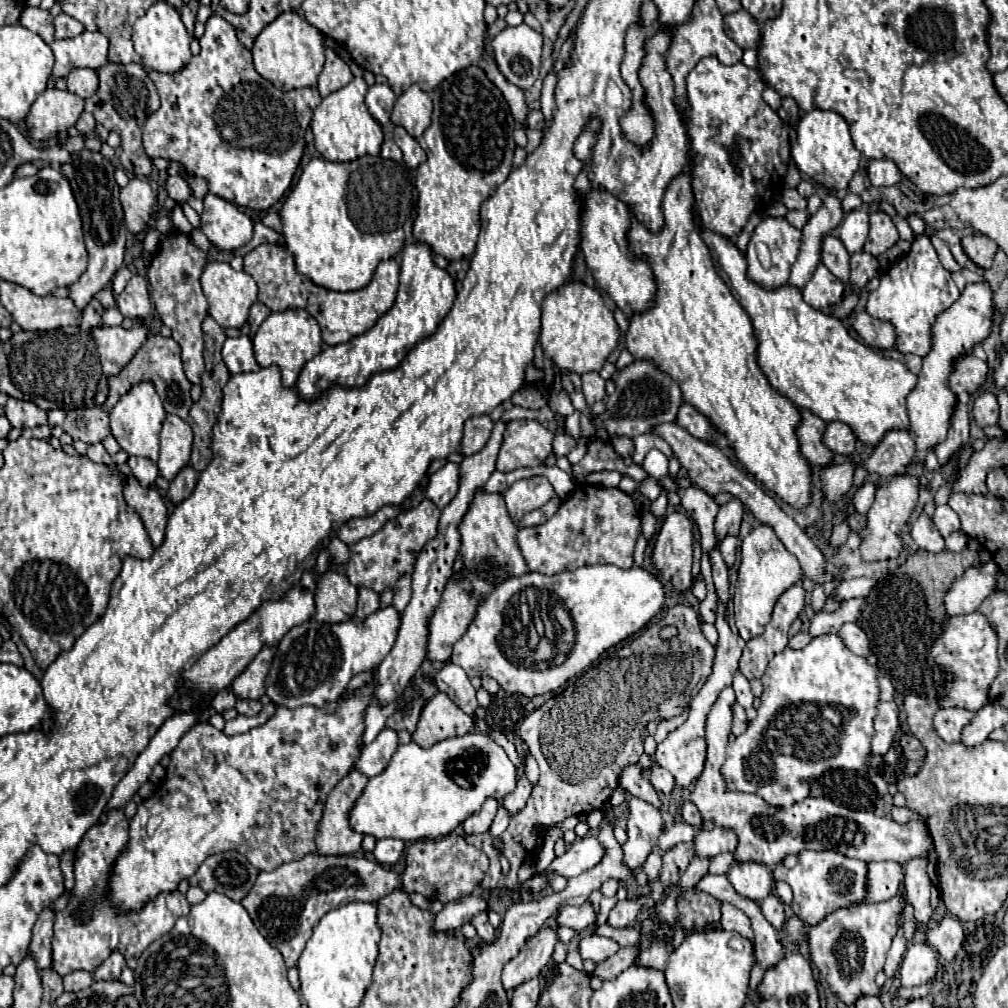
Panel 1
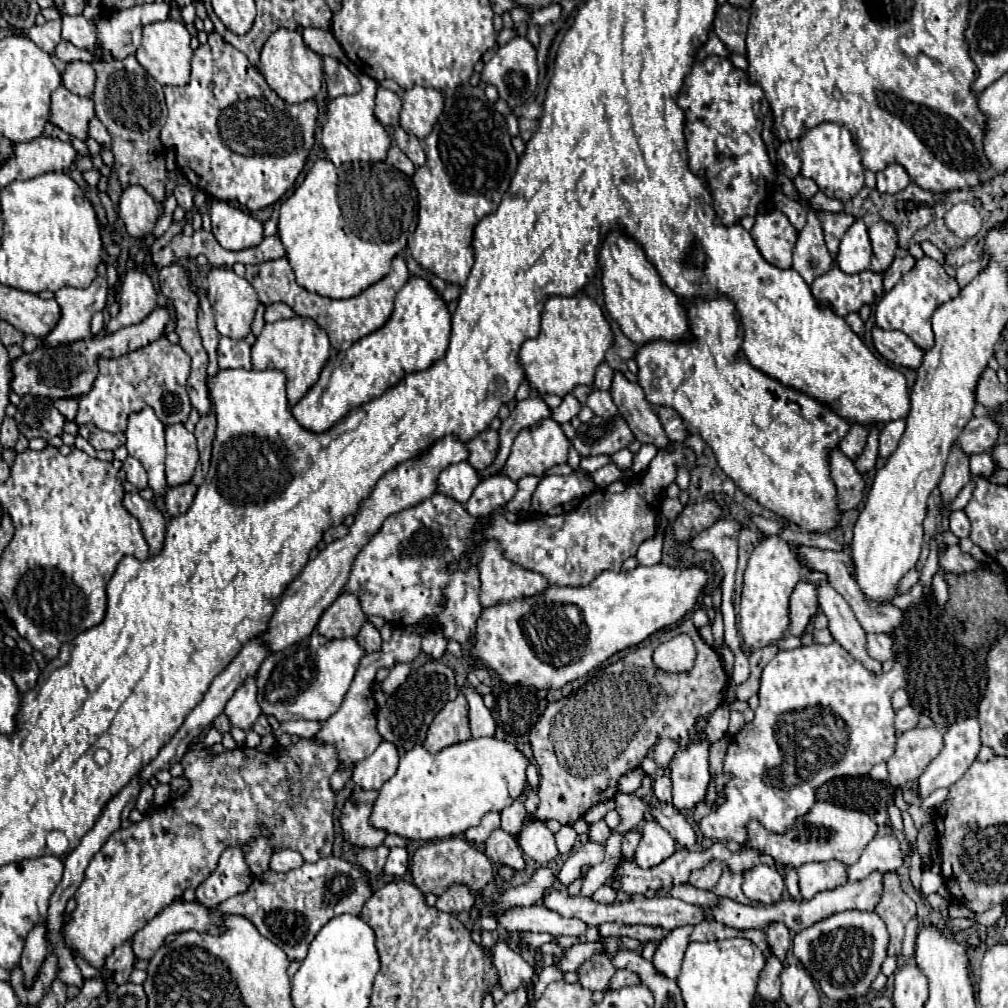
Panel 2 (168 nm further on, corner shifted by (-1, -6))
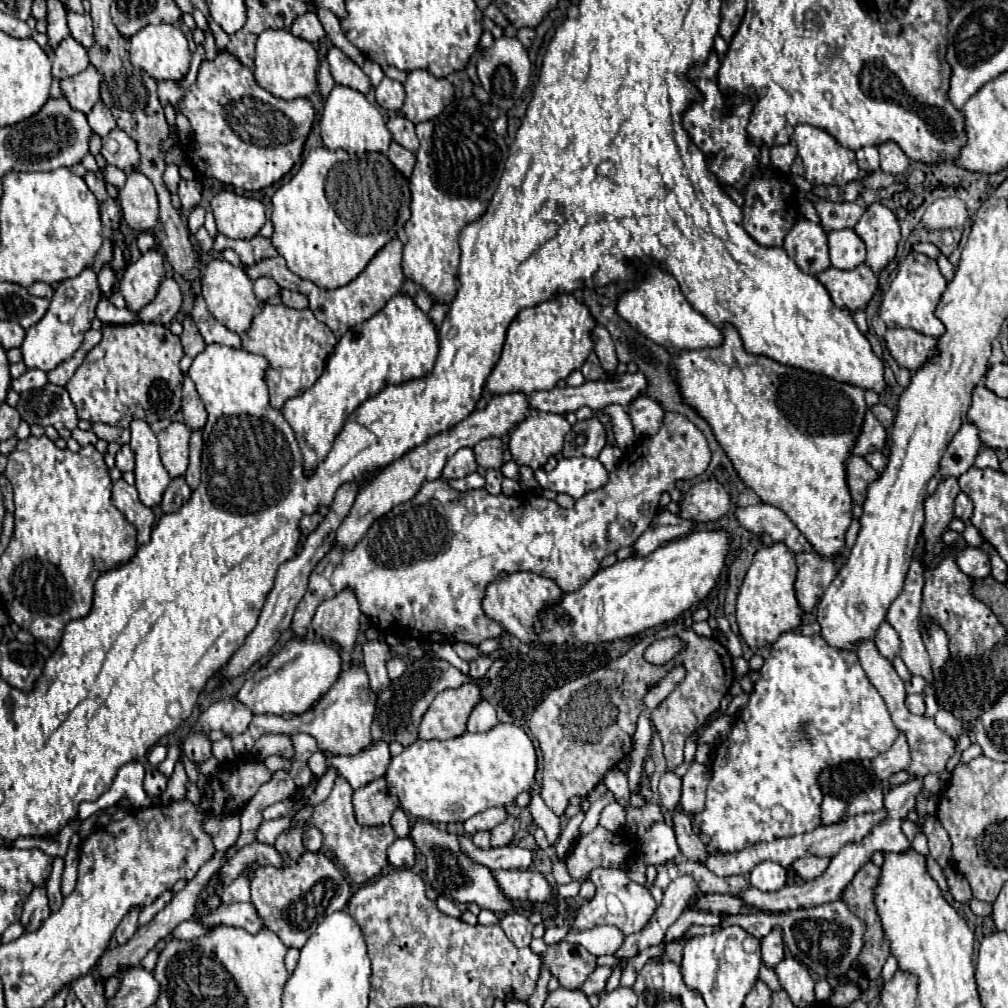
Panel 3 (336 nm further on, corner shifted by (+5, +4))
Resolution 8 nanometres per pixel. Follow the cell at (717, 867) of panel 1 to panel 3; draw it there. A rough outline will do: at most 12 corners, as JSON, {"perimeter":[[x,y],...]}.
{"perimeter":[[598,967],[582,985],[586,995],[598,995],[612,967]]}

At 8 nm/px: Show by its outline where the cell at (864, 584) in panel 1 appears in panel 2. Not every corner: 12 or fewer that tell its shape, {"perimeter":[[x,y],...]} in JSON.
{"perimeter":[[920,569],[910,573],[900,581],[900,593],[906,593],[920,581]]}

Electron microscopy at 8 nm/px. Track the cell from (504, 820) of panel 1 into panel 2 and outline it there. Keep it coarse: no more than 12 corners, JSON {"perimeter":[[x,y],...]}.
{"perimeter":[[502,829],[488,837],[484,853],[494,863],[524,867],[516,839]]}

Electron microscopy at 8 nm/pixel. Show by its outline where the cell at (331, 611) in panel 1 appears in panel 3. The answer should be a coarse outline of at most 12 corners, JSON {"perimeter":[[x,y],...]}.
{"perimeter":[[352,589],[318,605],[312,629],[352,649],[360,605]]}

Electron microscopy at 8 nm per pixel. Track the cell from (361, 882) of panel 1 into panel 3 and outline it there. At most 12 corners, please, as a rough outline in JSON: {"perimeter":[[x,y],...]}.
{"perimeter":[[324,853],[258,867],[252,905],[300,949],[352,893]]}

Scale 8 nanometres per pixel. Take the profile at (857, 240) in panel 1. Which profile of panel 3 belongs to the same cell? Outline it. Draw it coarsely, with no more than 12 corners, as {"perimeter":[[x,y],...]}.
{"perimeter":[[854,229],[828,233],[836,269],[864,263],[866,247]]}

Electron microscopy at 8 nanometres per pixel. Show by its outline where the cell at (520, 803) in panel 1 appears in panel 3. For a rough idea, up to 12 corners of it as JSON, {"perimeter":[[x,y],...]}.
{"perimeter":[[508,815],[492,829],[494,847],[508,845],[516,831],[518,819]]}

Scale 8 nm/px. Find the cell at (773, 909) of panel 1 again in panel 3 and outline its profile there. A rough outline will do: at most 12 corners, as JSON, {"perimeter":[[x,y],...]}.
{"perimeter":[[780,929],[762,937],[762,961],[774,967],[784,957]]}

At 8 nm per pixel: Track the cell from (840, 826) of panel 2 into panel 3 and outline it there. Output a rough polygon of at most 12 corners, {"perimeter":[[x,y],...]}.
{"perimeter":[[826,795],[820,809],[822,825],[840,823],[846,803]]}

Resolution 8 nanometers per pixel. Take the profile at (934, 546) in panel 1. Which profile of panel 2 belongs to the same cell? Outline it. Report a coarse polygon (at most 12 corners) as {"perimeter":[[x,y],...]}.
{"perimeter":[[958,545],[940,555],[946,573],[970,573],[984,563],[964,553]]}

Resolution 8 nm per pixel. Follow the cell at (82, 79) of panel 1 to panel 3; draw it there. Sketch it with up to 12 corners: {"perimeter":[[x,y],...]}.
{"perimeter":[[66,37],[54,51],[52,76],[66,79],[82,73],[86,49]]}

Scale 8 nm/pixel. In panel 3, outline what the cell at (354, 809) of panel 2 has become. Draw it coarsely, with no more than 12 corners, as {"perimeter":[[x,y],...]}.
{"perimeter":[[380,777],[356,789],[358,825],[390,823],[398,799],[386,795]]}

